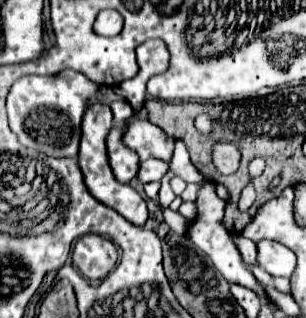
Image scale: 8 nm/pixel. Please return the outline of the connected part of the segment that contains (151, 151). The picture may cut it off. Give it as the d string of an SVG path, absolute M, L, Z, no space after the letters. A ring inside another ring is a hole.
M142 118L128 120L124 132L124 144L136 150L140 160L160 158L164 162L170 162L174 152L174 138L170 138L162 128L158 128L150 120Z

